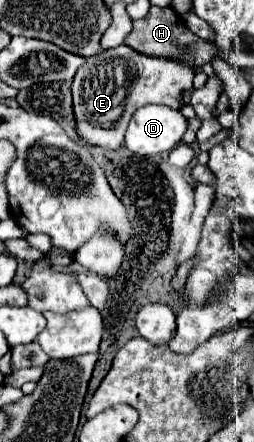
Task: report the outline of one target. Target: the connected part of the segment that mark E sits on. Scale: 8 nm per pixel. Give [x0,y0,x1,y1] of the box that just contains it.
[72,45,194,149]

